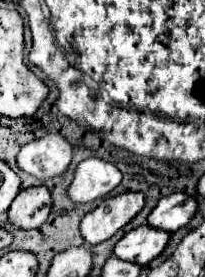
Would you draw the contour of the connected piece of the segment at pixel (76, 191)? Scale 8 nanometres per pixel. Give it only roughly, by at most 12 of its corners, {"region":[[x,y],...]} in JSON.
{"region":[[87,158],[75,170],[69,198],[105,198],[119,182],[117,166]]}

